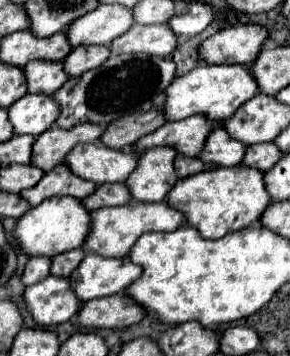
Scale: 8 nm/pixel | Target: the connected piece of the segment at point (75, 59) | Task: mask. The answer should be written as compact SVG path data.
M77 46L69 52L67 58L63 58L63 68L67 70L67 76L81 76L83 72L103 64L107 56L107 46Z

